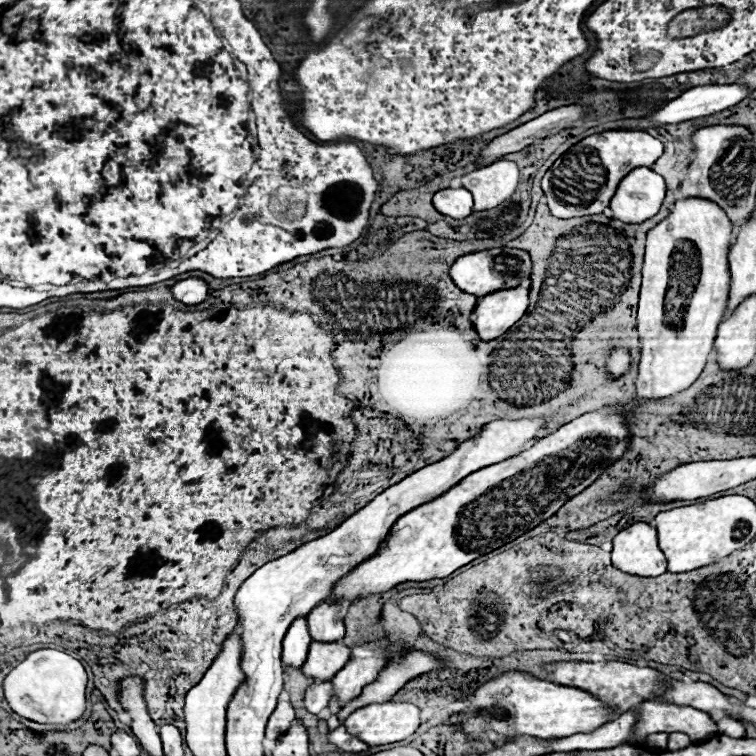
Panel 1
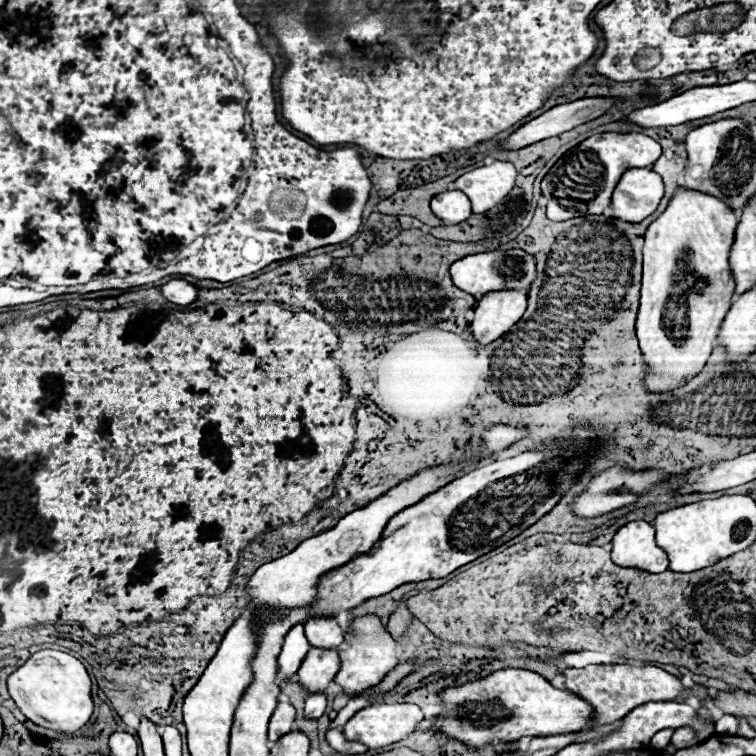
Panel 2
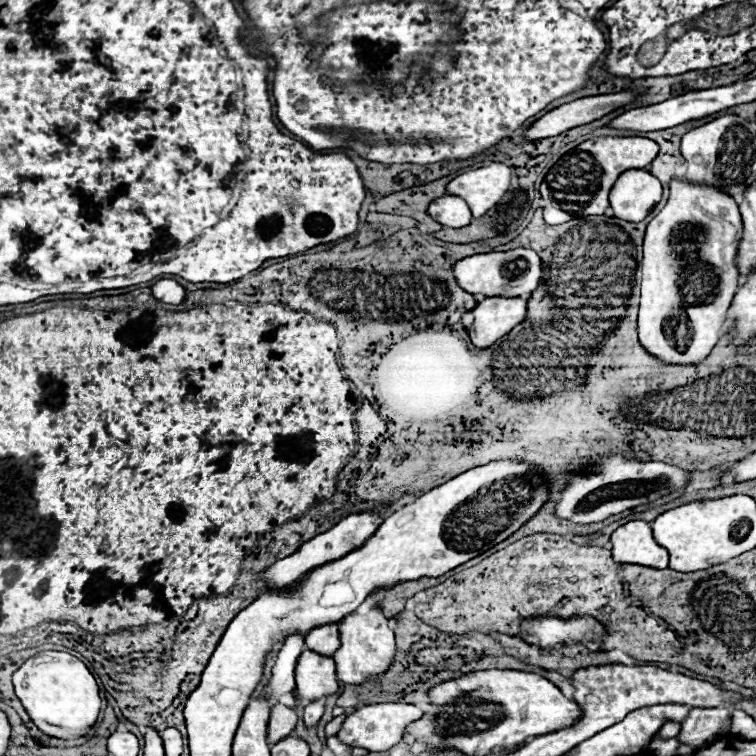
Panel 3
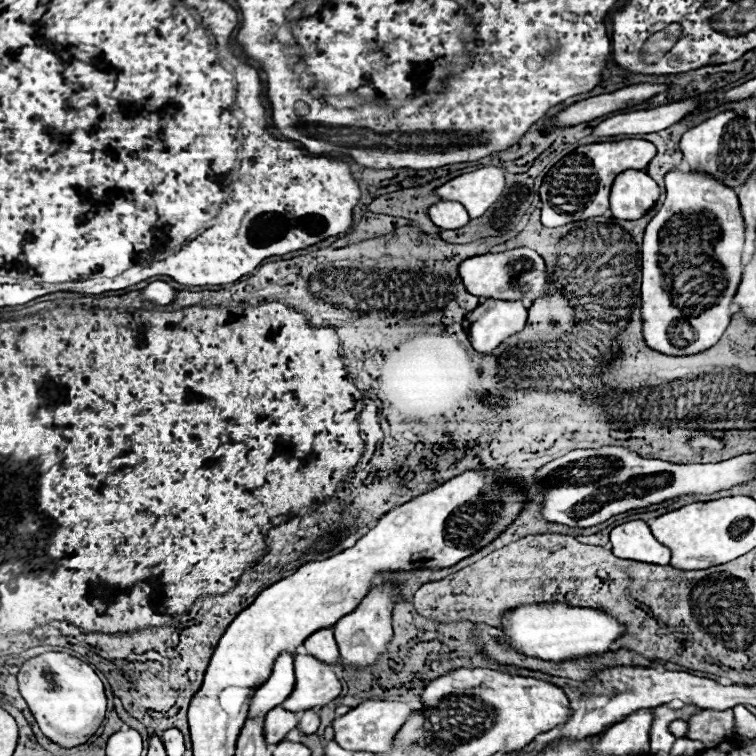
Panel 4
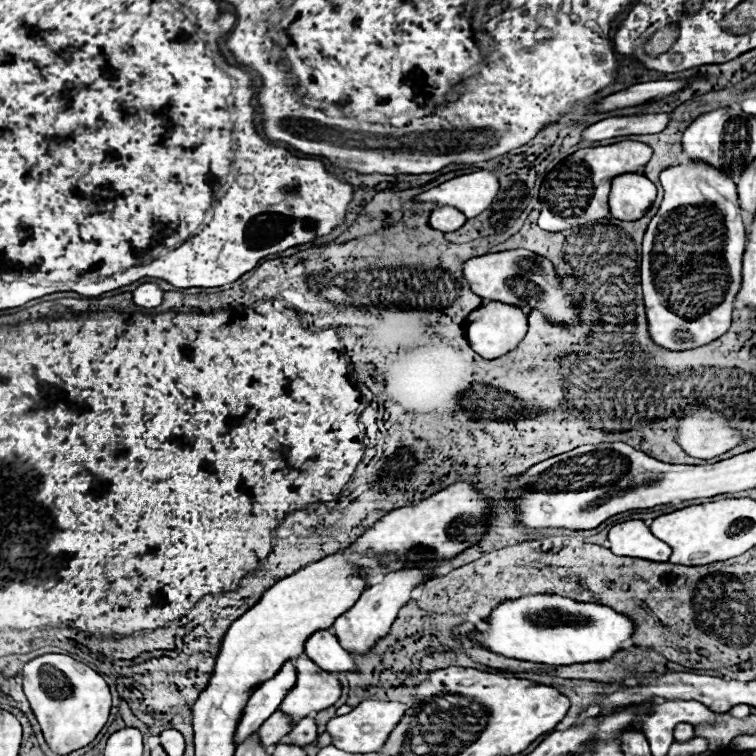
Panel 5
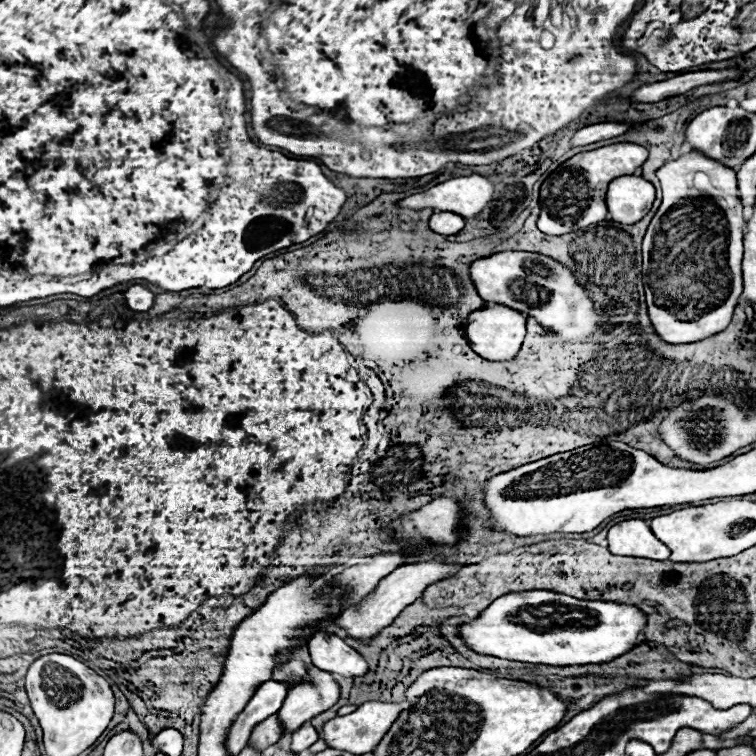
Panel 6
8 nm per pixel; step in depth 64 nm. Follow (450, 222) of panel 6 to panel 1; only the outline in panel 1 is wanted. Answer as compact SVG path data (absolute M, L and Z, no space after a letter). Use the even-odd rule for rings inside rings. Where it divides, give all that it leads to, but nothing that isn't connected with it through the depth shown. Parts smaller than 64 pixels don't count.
M464 188L440 190L434 194L434 208L448 218L462 220L472 214L472 194Z

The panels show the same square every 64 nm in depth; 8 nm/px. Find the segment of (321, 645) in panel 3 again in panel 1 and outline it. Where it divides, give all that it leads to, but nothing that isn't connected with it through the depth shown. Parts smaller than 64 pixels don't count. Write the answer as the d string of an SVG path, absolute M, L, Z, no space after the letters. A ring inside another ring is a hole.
M318 604L308 614L308 630L314 642L340 642L344 638L344 622L340 620L338 612L344 604Z

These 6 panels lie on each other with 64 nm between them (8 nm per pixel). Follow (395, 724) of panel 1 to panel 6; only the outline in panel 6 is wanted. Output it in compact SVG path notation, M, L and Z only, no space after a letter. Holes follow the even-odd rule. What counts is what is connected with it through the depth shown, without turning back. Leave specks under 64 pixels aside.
M364 702L352 714L336 716L336 718L328 720L324 724L320 736L324 736L328 748L346 750L346 752L352 752L352 754L368 754L368 752L372 752L376 748L376 744L382 740L382 736L388 732L392 722L396 720L396 716L404 708L408 708L406 702L400 702L400 704L392 704L392 702Z

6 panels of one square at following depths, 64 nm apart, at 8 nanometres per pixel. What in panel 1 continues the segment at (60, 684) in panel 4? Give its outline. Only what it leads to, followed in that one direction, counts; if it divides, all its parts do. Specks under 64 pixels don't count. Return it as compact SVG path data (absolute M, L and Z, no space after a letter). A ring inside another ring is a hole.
M42 648L26 656L6 678L4 694L12 710L32 722L68 726L78 722L86 712L86 684L88 674L76 658L66 652Z

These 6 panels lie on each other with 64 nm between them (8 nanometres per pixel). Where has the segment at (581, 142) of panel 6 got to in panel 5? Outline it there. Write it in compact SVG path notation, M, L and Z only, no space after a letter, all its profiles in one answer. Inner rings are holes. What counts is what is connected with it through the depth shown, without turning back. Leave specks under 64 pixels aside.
M670 112L606 118L602 122L596 122L592 126L588 126L582 132L582 140L598 142L598 140L616 138L616 136L628 136L628 134L656 134L656 132L666 128L668 116L670 116Z

